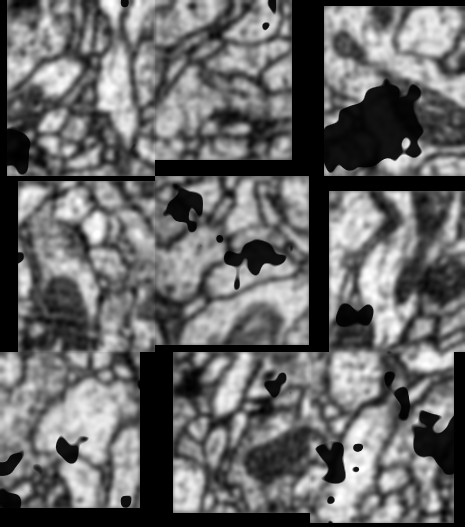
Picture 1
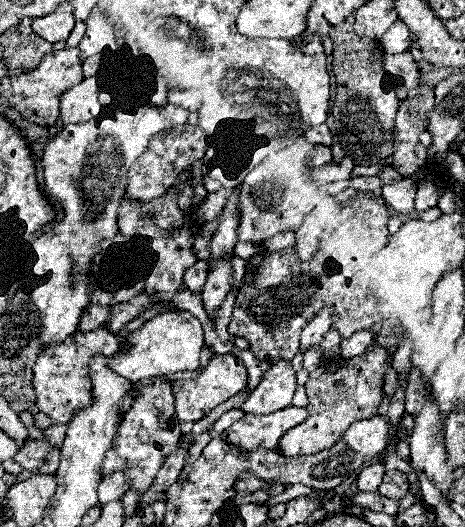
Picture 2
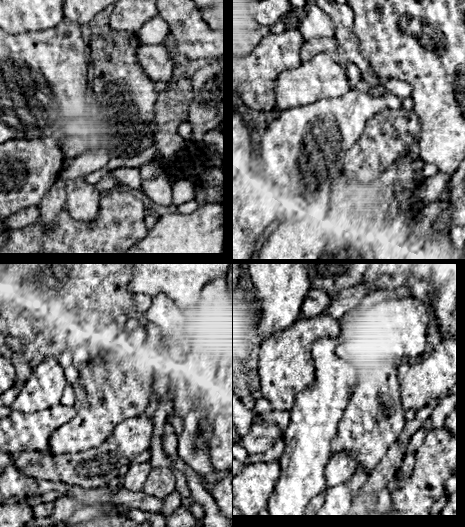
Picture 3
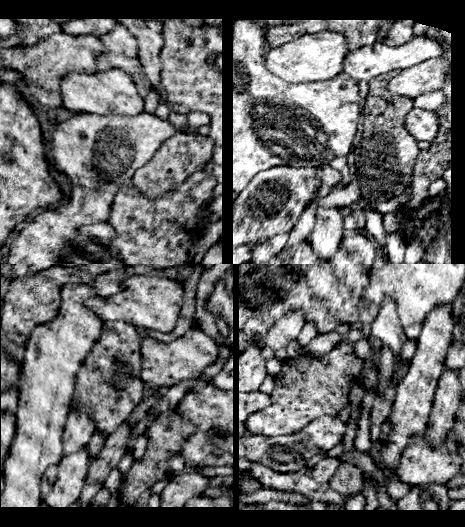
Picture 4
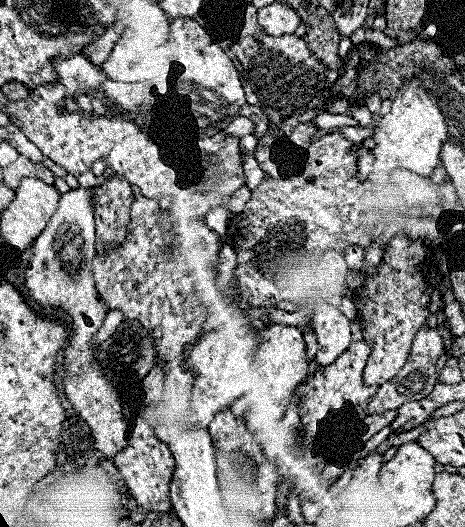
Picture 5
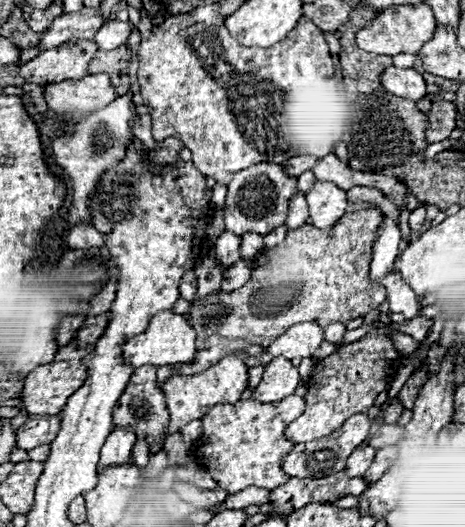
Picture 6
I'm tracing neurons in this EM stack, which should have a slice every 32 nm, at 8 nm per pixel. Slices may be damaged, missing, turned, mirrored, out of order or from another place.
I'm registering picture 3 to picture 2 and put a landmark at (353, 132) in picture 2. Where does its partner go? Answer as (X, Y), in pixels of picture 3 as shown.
(110, 123)

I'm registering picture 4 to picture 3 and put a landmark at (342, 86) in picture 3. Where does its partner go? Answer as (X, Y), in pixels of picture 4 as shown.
(138, 106)

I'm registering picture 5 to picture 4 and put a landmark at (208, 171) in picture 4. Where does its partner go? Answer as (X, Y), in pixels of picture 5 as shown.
(141, 198)

